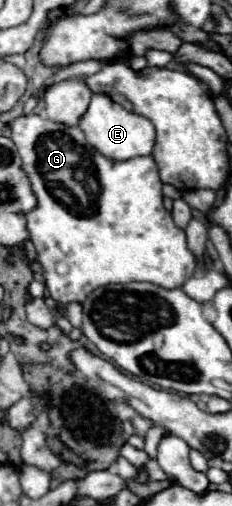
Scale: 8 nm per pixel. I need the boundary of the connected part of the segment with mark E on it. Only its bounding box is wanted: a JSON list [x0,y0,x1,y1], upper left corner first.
[79,94,155,160]

